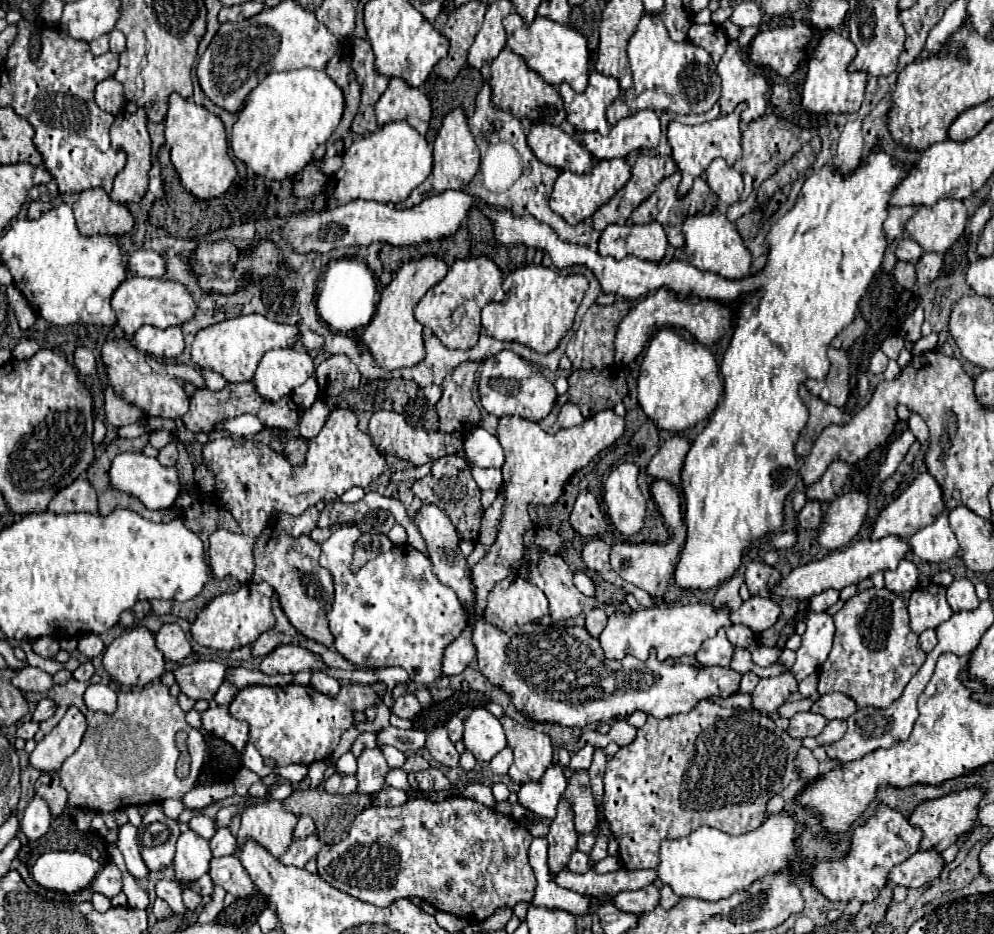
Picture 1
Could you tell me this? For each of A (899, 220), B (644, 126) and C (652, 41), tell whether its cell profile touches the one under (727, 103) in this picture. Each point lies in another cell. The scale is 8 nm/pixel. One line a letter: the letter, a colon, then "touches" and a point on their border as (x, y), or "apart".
A: apart
B: apart
C: touches (720, 82)

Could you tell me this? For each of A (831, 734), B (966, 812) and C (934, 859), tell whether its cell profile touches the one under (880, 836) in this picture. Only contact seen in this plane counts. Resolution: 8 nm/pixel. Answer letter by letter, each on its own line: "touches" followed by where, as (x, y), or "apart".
A: apart
B: touches (920, 832)
C: touches (899, 863)

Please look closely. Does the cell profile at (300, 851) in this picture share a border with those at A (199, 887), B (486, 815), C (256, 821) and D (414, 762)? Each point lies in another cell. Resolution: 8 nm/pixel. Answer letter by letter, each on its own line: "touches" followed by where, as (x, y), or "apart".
A: apart
B: touches (319, 850)
C: touches (286, 848)
D: apart

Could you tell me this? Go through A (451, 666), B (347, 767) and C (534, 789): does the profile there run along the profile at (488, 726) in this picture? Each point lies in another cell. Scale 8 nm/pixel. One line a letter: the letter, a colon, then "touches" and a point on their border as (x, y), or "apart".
A: apart
B: apart
C: apart

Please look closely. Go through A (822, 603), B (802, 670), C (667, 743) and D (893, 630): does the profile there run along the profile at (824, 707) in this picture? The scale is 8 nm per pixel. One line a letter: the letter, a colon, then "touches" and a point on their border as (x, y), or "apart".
A: apart
B: apart
C: apart
D: touches (843, 695)

